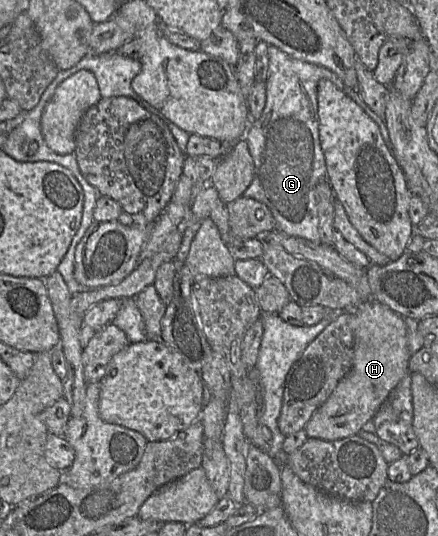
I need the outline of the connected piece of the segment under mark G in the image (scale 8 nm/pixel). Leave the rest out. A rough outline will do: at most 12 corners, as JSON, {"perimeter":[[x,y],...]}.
{"perimeter":[[269,45],[266,104],[244,136],[243,197],[276,230],[321,243],[315,187],[327,179],[318,82],[328,68]]}

